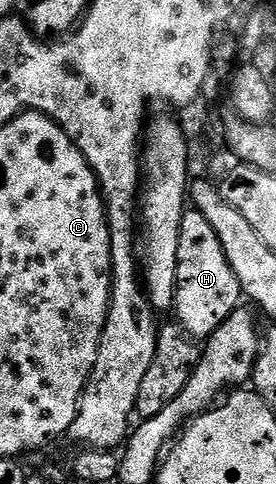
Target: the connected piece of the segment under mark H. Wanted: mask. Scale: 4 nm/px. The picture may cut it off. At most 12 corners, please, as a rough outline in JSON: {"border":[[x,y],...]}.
{"border":[[186,209],[177,325],[208,340],[242,302],[211,224]]}

